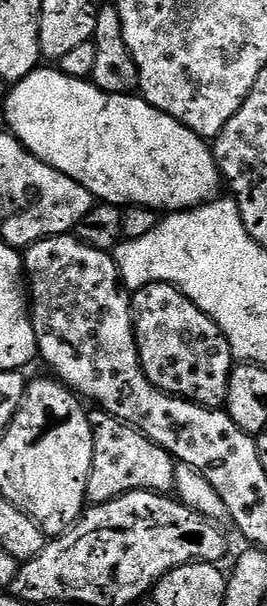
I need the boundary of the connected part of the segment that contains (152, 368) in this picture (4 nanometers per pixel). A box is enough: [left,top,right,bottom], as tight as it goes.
[131,284,234,409]

